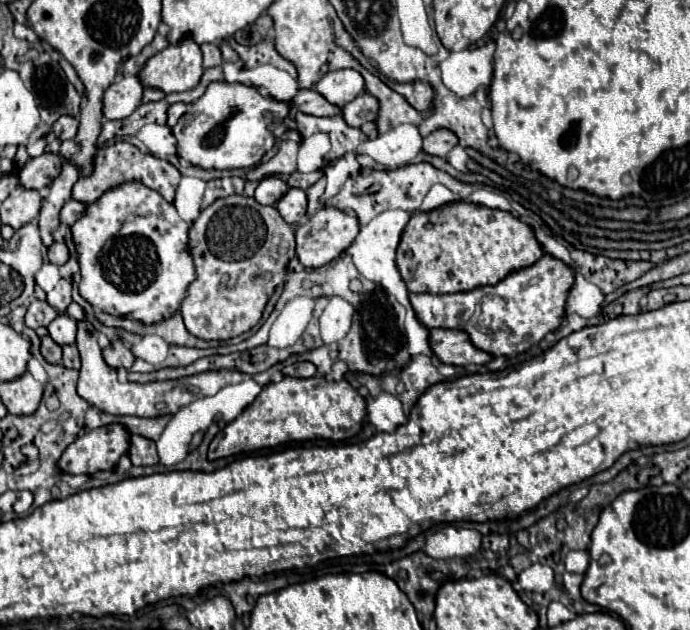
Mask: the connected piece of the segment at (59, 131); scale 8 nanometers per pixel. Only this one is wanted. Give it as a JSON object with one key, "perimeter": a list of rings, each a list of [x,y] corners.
{"perimeter":[[[60,116],[56,122],[54,122],[54,134],[60,138],[60,140],[72,140],[78,132],[78,120],[74,116]]]}

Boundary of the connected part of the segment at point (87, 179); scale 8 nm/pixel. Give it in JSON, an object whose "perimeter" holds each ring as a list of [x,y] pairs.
{"perimeter":[[[116,142],[112,146],[98,148],[96,158],[94,158],[94,172],[90,176],[80,176],[78,178],[78,182],[72,188],[72,196],[74,196],[74,200],[92,204],[104,192],[108,192],[108,190],[112,190],[112,188],[116,188],[124,182],[142,182],[144,186],[156,190],[168,202],[172,202],[174,194],[176,194],[176,184],[180,182],[180,178],[182,178],[182,174],[170,162],[154,158],[152,154],[142,154],[136,146],[132,146],[128,142]]]}

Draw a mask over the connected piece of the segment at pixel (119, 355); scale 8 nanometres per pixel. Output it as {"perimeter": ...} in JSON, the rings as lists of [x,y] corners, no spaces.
{"perimeter":[[[114,340],[108,348],[104,348],[104,360],[112,368],[124,366],[128,370],[134,364],[134,354],[122,340]]]}

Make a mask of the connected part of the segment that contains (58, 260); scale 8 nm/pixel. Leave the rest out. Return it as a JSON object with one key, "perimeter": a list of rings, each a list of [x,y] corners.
{"perimeter":[[[54,242],[54,244],[48,248],[48,260],[50,260],[52,264],[62,266],[68,258],[70,258],[70,252],[68,252],[68,246],[66,246],[64,242]]]}

